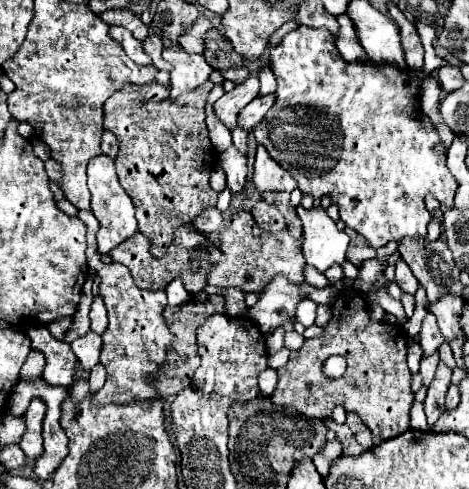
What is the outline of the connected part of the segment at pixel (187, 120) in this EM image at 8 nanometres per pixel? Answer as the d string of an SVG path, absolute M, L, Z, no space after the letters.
M208 80L176 100L156 100L156 82L126 86L104 104L104 128L114 132L120 144L114 160L116 172L122 188L132 198L138 232L150 240L150 254L154 258L166 254L178 224L188 224L204 208L216 206L218 194L208 184L216 152L204 122L204 104L212 86Z

